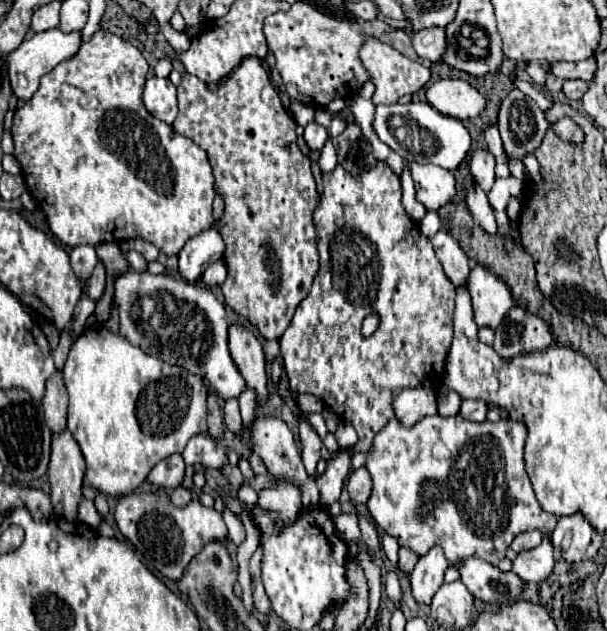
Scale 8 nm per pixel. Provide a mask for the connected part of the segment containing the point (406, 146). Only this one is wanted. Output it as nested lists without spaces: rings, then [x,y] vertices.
[[[428,102],[376,106],[372,128],[376,136],[392,150],[396,150],[402,158],[410,162],[436,164],[450,172],[454,172],[470,152],[470,134],[464,124],[452,116],[440,114]]]

